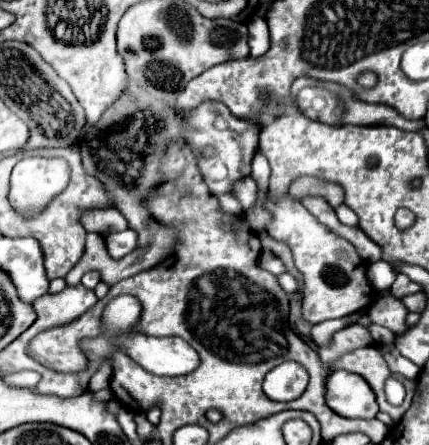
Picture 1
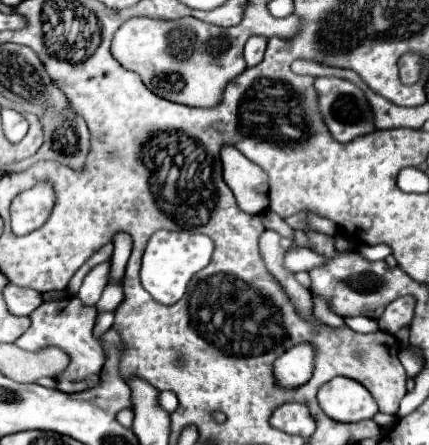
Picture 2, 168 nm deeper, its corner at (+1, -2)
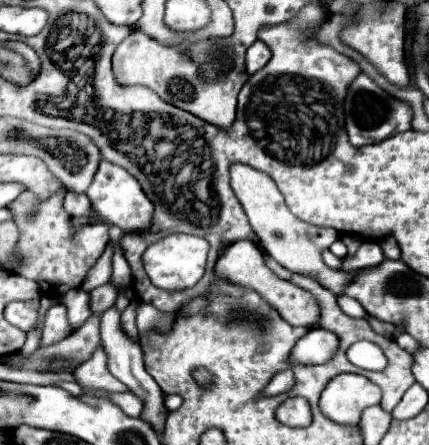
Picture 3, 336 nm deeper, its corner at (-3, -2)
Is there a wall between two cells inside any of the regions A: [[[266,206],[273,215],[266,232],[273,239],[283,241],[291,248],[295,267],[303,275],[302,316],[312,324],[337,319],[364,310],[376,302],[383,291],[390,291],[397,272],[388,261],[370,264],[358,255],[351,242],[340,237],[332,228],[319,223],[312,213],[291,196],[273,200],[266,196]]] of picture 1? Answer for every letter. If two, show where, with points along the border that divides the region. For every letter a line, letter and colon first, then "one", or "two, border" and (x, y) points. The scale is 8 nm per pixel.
A: two, border (370, 264), (367, 270), (367, 278), (379, 292)

